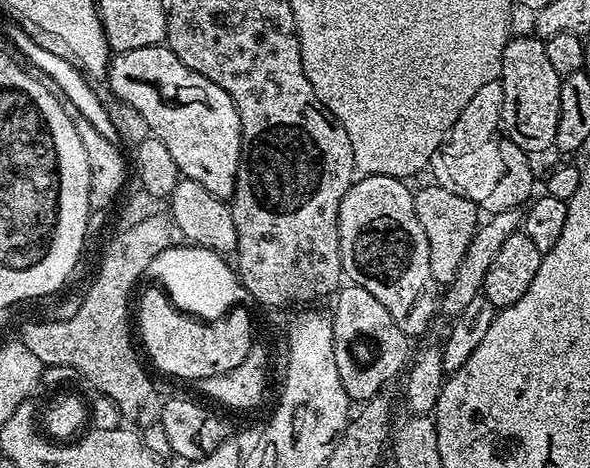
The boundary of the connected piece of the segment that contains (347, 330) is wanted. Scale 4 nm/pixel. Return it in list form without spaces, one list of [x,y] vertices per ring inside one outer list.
[[[351,283],[341,284],[335,294],[336,306],[330,309],[332,330],[334,331],[334,363],[338,363],[338,379],[346,387],[346,395],[353,402],[369,401],[381,392],[387,381],[401,376],[410,361],[410,339],[390,319],[390,311],[366,291]]]

